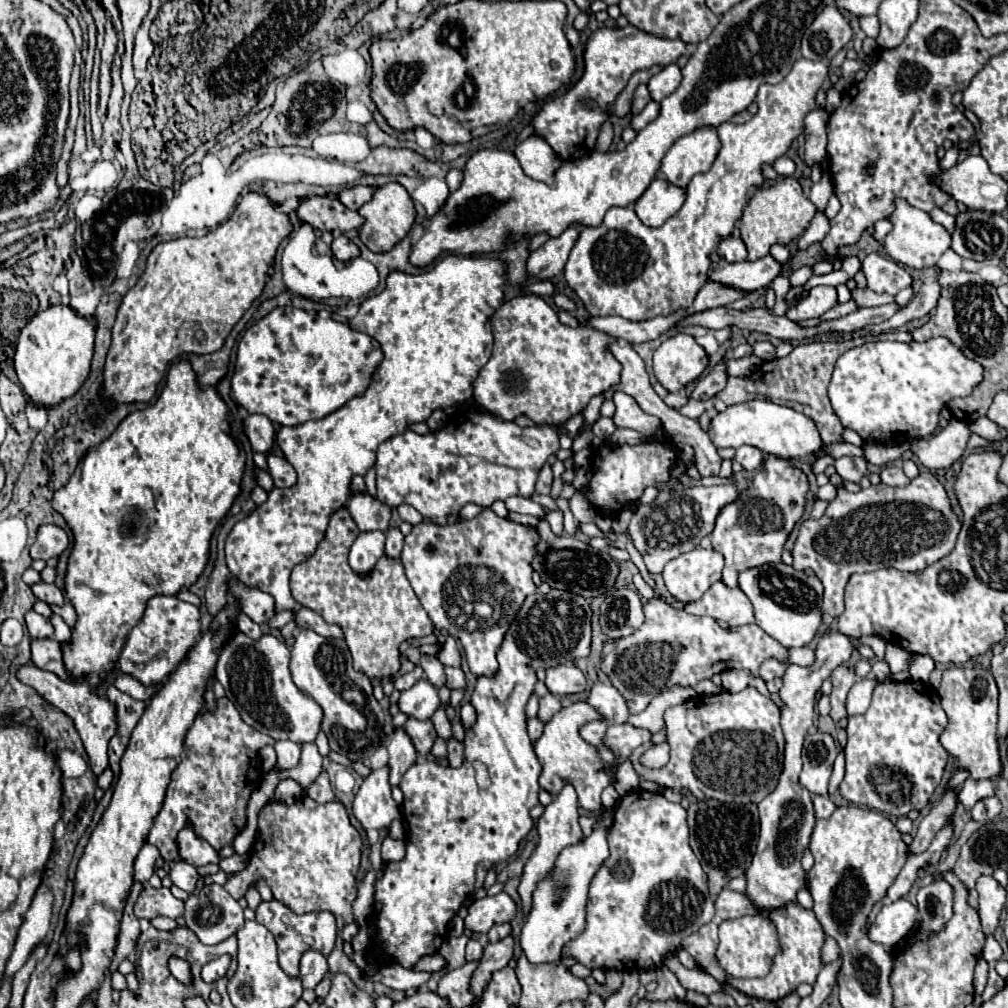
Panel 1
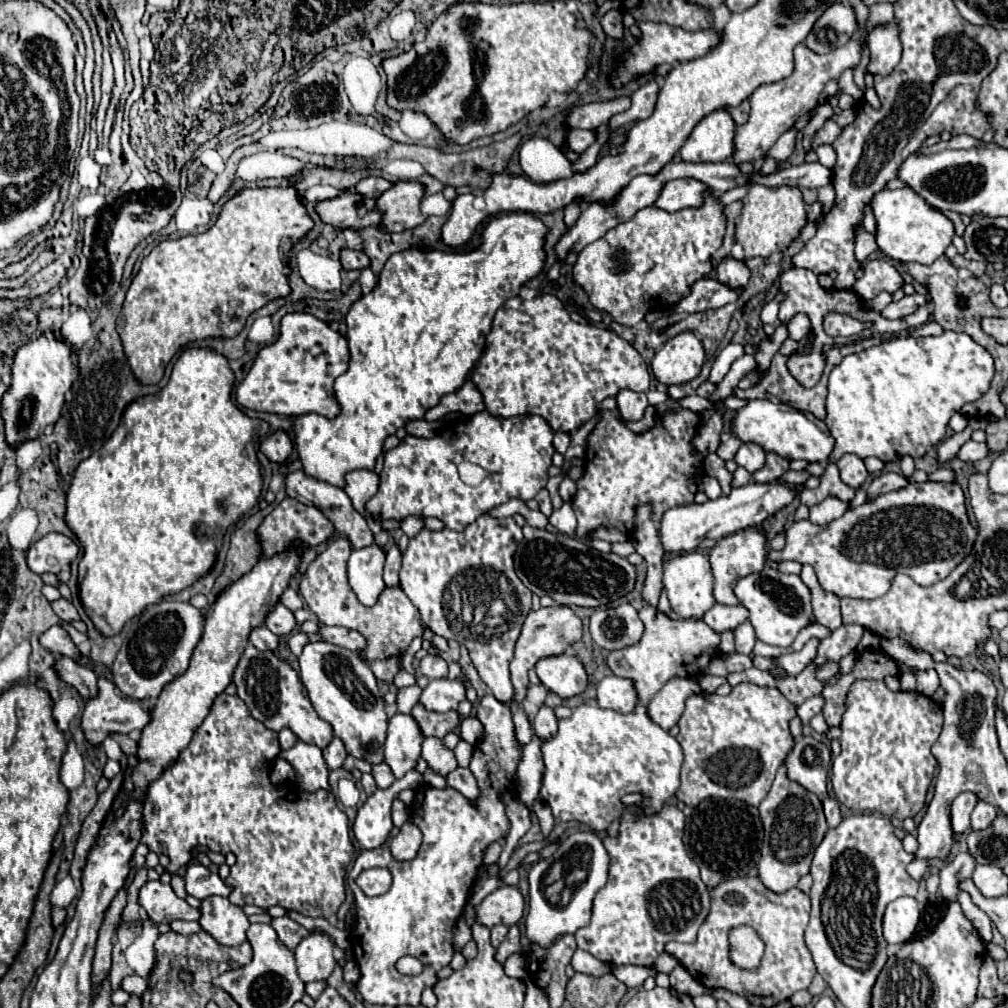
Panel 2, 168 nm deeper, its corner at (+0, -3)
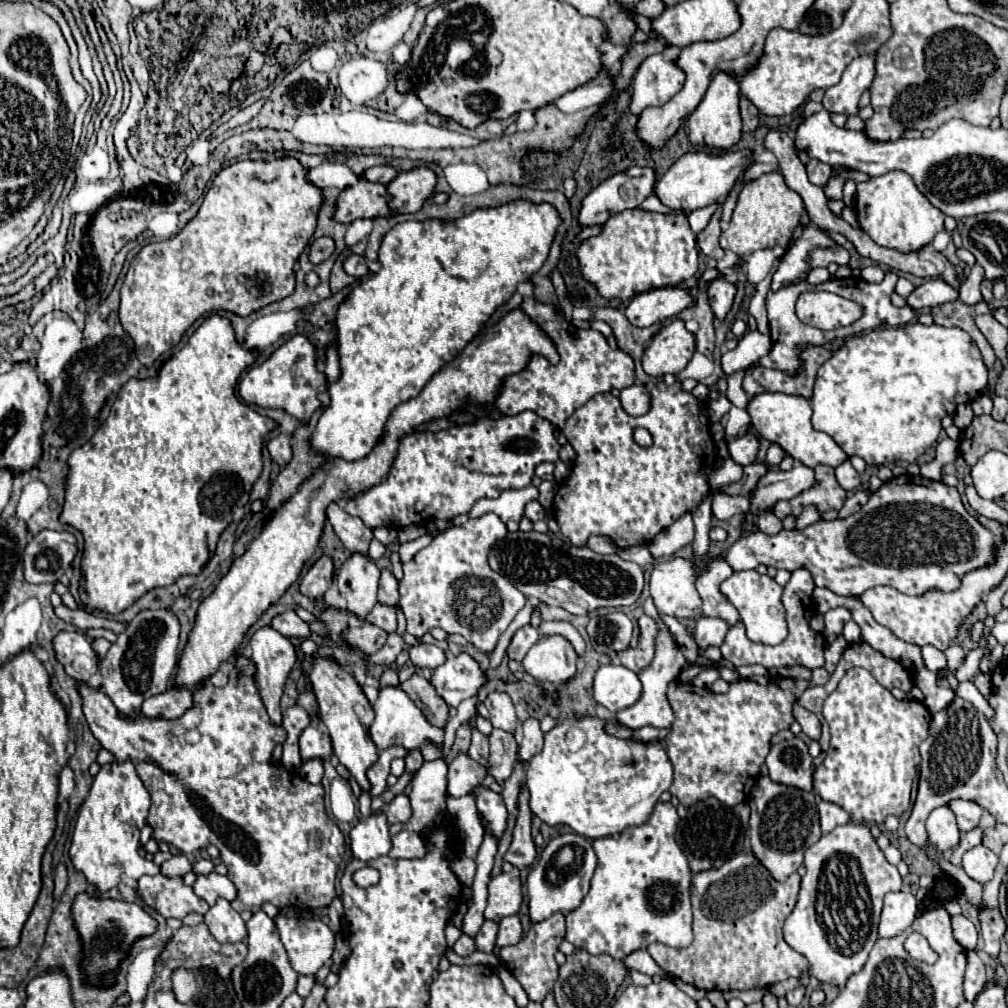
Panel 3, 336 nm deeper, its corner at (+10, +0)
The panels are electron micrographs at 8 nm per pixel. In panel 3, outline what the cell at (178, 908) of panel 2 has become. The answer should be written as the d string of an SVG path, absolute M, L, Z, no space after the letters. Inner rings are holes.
M162 874L142 876L136 892L146 908L156 910L164 918L182 920L190 912L204 914L208 910L208 904L190 886L182 884L182 878L166 878Z

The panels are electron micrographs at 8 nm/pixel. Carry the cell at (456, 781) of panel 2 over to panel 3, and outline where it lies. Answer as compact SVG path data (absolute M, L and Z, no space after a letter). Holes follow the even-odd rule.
M476 786L476 790L470 790L470 796L476 798L476 806L480 810L480 816L488 824L490 832L496 838L500 838L506 828L506 818L508 818L502 796L484 788L484 786Z

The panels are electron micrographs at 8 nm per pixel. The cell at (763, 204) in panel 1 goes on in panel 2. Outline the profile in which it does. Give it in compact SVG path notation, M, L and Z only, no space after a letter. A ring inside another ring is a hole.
M752 185L748 195L742 199L744 209L740 215L740 225L736 225L736 241L744 247L746 257L770 257L772 253L784 251L806 225L806 205L798 187L764 187Z

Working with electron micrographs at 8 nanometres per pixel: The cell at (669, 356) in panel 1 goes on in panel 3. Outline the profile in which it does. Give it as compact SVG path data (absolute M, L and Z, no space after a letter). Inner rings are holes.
M682 320L668 322L660 334L656 334L644 352L642 366L652 378L664 374L678 374L686 368L694 354L694 334L684 328Z

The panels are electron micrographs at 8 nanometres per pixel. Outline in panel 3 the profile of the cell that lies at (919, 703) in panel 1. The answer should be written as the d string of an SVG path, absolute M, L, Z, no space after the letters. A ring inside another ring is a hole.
M852 668L844 674L838 688L824 702L824 718L830 726L830 748L824 762L814 772L814 788L822 800L834 802L844 808L854 822L882 824L890 814L902 816L910 806L910 790L920 764L918 746L928 736L930 712L918 700L898 700L876 682L864 668Z

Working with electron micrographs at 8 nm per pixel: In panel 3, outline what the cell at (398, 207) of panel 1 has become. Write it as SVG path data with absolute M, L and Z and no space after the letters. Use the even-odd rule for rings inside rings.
M414 168L400 172L388 186L388 208L392 214L414 214L422 208L424 200L432 196L436 174L430 168Z

